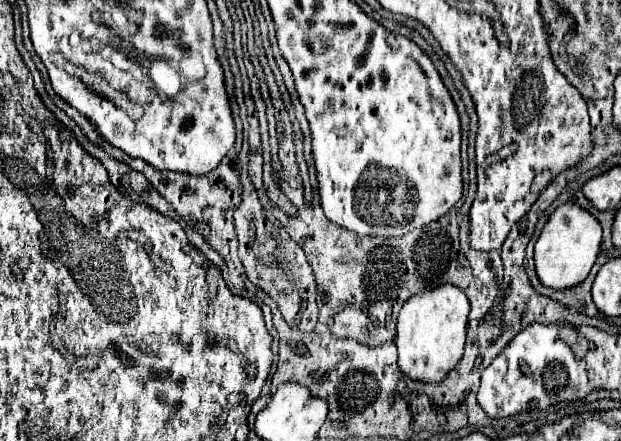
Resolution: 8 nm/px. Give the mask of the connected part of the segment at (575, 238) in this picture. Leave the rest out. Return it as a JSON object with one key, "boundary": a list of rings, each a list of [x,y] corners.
{"boundary":[[[577,204],[559,206],[545,224],[535,244],[535,268],[539,280],[553,290],[567,290],[581,284],[591,272],[601,248],[599,220]]]}

